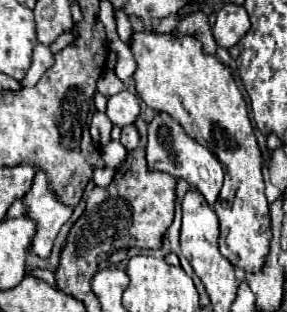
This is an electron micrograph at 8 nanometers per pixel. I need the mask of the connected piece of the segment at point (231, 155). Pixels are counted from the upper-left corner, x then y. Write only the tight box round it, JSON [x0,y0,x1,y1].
[127,31,271,271]

